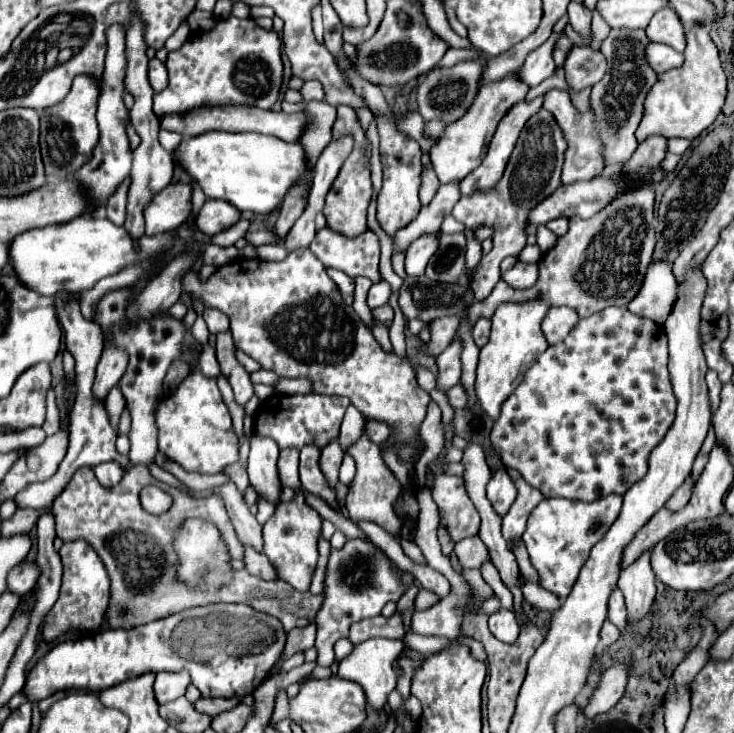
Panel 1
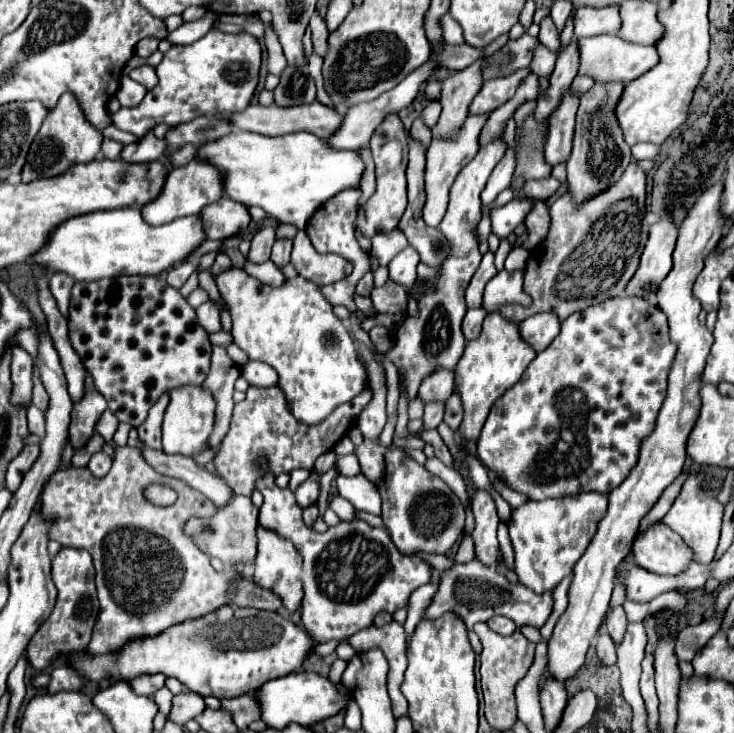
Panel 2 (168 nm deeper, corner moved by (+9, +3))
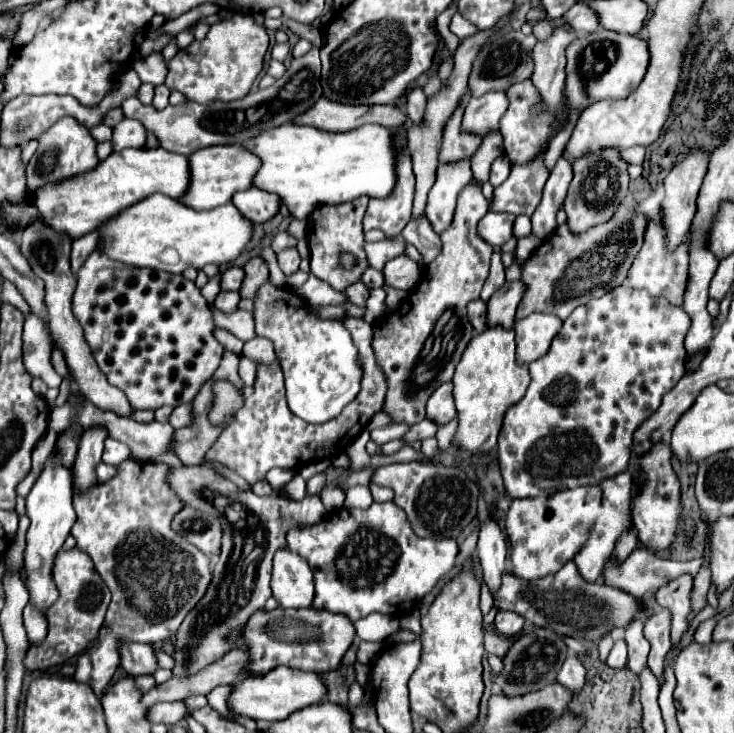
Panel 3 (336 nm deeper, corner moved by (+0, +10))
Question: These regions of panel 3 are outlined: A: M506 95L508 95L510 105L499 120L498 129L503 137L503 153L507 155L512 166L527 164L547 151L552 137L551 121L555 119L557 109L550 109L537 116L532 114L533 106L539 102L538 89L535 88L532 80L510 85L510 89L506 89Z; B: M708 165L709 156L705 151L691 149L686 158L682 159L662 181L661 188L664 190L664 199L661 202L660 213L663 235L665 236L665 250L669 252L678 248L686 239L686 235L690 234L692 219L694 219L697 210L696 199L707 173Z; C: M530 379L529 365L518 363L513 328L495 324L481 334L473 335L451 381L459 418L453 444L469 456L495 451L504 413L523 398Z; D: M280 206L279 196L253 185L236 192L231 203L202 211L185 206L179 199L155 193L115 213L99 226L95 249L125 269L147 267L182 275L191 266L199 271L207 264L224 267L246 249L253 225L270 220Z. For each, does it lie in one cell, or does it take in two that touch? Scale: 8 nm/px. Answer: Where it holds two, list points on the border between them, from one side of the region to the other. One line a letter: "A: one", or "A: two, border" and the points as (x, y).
A: one
B: one
C: one
D: two, border (231, 203), (241, 215), (252, 225)

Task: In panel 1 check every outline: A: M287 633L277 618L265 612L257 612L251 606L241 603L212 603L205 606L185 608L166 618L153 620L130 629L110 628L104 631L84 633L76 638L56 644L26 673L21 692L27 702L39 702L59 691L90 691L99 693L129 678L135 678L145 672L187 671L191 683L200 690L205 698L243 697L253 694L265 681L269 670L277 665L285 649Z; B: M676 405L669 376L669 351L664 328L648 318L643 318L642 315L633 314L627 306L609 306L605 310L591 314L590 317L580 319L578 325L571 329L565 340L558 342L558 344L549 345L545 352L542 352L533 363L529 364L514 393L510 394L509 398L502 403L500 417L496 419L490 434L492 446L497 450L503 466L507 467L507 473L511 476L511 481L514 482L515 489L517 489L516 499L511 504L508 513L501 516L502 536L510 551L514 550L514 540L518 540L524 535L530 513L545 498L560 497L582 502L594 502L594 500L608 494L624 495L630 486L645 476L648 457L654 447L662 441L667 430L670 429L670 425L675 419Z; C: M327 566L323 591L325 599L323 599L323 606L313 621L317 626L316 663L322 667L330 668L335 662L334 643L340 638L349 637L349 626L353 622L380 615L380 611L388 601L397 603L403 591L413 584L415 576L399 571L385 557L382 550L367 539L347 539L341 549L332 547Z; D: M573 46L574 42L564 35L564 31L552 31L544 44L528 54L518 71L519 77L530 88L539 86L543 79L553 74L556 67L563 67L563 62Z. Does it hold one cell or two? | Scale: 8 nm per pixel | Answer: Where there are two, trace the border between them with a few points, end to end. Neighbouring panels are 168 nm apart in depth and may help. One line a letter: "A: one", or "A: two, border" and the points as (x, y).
A: one
B: two, border (507, 468), (515, 469), (545, 497)
C: one
D: two, border (564, 36), (562, 35), (554, 43), (552, 57), (553, 62), (557, 66)

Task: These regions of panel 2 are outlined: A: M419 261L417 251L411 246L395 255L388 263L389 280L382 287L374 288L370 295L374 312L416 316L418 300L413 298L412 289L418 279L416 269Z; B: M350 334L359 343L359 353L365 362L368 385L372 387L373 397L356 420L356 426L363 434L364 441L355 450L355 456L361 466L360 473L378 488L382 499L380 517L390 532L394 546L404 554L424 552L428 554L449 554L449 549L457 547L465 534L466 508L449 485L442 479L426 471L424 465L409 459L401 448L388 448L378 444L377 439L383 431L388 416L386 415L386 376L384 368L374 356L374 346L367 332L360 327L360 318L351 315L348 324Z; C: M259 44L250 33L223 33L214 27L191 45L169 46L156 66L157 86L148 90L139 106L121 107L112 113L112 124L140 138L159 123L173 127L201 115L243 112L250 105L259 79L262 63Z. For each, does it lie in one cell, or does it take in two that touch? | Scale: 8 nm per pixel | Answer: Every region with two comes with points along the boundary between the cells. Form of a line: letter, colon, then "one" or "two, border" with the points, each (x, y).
A: two, border (389, 280), (400, 284), (407, 293), (407, 312)
B: one
C: one

